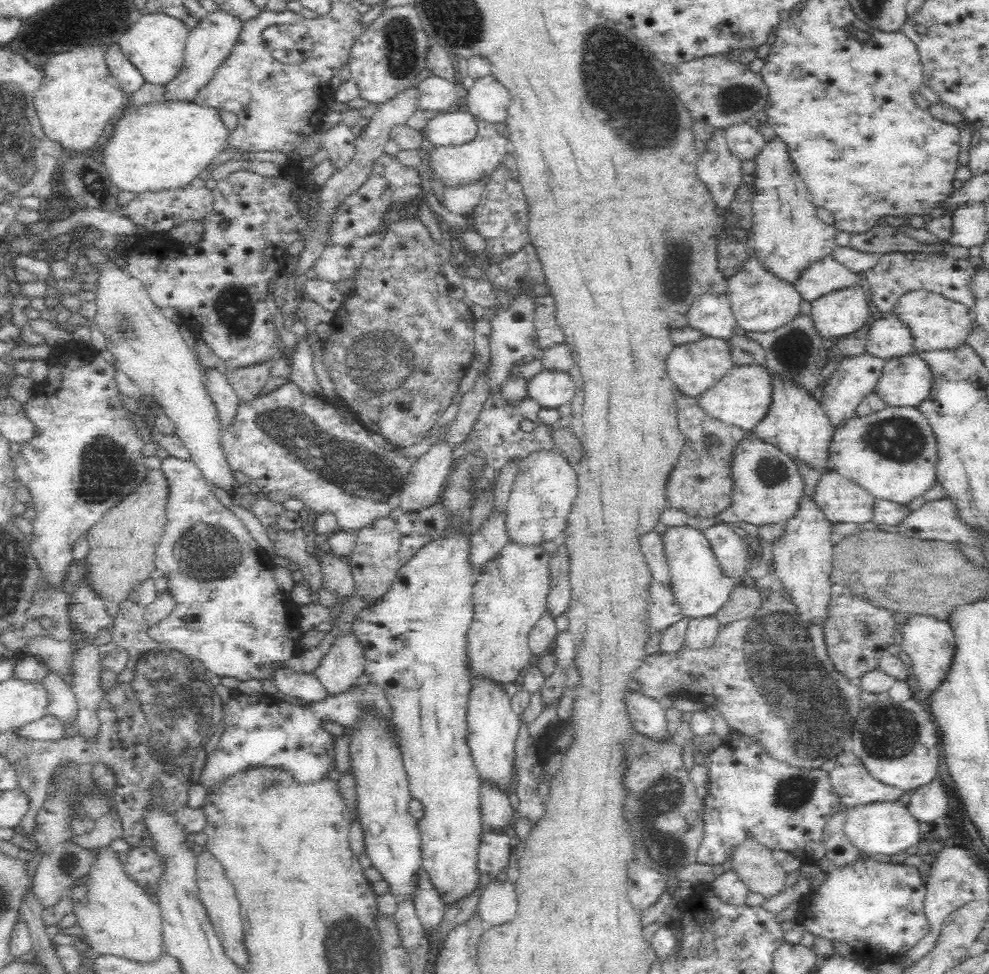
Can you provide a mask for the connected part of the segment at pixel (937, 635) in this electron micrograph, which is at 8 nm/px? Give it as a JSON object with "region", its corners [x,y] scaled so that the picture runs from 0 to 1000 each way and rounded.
{"region":[[[918,629],[914,640],[912,650],[911,664],[922,678],[922,685],[930,699],[930,704],[941,709],[951,694],[958,690],[961,677],[965,671],[964,648],[958,637],[940,632],[940,630]]]}

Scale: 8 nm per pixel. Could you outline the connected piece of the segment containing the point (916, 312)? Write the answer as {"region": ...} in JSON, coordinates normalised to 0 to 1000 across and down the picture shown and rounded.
{"region":[[[936,298],[911,302],[900,319],[921,339],[925,357],[937,360],[959,358],[977,352],[976,347],[984,324],[983,318],[975,313]]]}

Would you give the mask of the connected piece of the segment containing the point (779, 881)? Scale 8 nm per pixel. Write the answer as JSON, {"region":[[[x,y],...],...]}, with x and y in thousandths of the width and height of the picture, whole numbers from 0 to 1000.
{"region":[[[756,859],[747,864],[737,877],[736,882],[740,887],[739,893],[757,912],[758,915],[768,916],[776,921],[780,921],[793,914],[793,900],[796,895],[791,892],[789,886],[783,881],[781,872],[770,867],[768,863]]]}

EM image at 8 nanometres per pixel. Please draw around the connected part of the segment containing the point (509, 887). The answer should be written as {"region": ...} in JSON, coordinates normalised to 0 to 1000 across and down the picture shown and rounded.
{"region":[[[499,903],[491,912],[480,931],[485,935],[487,943],[497,952],[516,947],[524,932],[520,909],[514,903],[510,906]]]}

